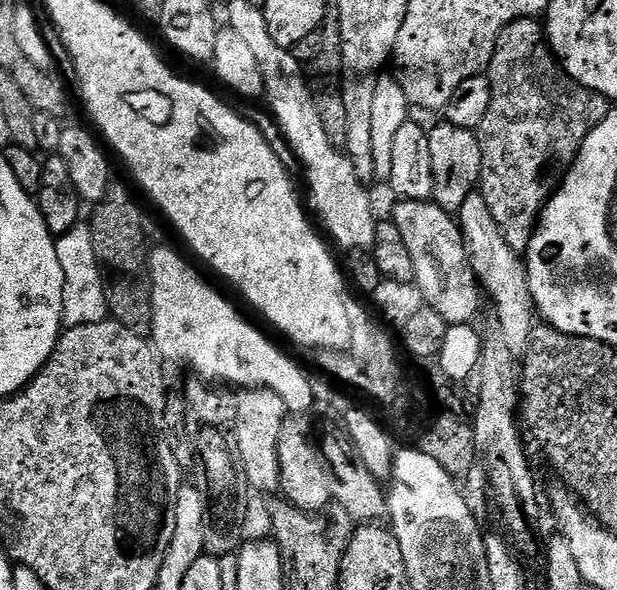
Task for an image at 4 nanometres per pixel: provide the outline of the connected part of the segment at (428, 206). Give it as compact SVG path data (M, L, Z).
M432 200L424 202L395 201L392 221L400 228L400 236L404 236L404 244L408 244L408 252L412 256L412 264L416 264L414 282L422 293L421 301L430 306L451 326L465 326L473 323L484 303L484 294L478 284L478 277L470 267L466 255L466 242L462 238L462 228L447 210L442 210Z

